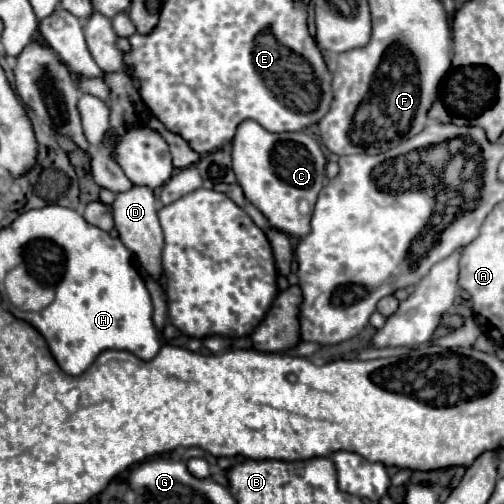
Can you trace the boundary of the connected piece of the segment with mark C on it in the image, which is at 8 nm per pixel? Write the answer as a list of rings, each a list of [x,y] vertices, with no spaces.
[[[244,120],[236,136],[232,140],[232,168],[236,174],[238,184],[244,190],[244,196],[248,202],[252,202],[270,222],[272,228],[282,230],[290,236],[304,238],[310,232],[310,220],[312,220],[312,208],[316,204],[316,196],[322,190],[322,178],[326,178],[326,158],[322,154],[320,144],[308,136],[306,132],[282,132],[282,134],[272,134],[266,128],[262,128],[254,120]]]

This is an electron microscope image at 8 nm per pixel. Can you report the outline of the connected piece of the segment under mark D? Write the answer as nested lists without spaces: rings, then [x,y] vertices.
[[[134,186],[132,190],[118,194],[112,204],[112,214],[114,214],[116,230],[120,232],[122,244],[136,254],[140,266],[146,270],[146,274],[150,278],[160,280],[164,238],[162,238],[162,228],[160,228],[158,216],[156,216],[156,198],[154,198],[152,190],[146,186]]]

